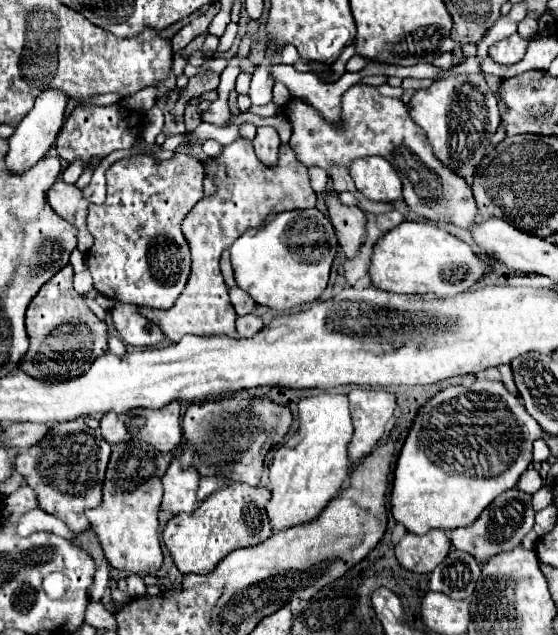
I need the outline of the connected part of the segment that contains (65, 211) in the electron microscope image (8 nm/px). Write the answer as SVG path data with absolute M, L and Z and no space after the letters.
M58 180L48 190L48 204L60 218L64 218L66 222L70 222L76 228L78 233L77 249L84 254L87 253L94 239L92 234L86 230L84 218L86 218L88 202L82 198L82 192L76 186Z

